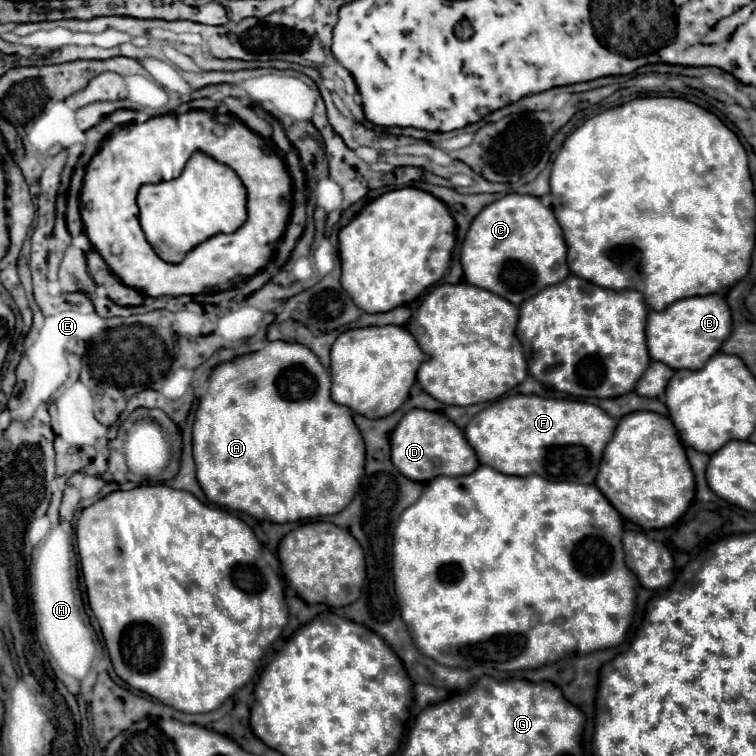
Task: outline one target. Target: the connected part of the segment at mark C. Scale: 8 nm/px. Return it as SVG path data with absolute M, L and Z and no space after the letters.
M506 194L488 204L472 220L462 244L460 264L468 284L494 292L516 306L536 296L546 286L560 284L570 274L566 244L556 216L540 198L522 194Z

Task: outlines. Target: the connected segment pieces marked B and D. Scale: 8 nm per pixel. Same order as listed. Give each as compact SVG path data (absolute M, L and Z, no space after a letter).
M708 294L696 298L684 298L670 304L662 312L650 312L646 326L648 354L652 360L664 362L672 370L700 370L710 356L714 356L722 342L730 336L732 318L724 296Z
M430 410L406 412L392 432L390 446L392 464L400 470L400 474L416 482L428 482L436 476L464 476L476 470L478 466L476 454L472 446L468 446L464 432L440 412Z

